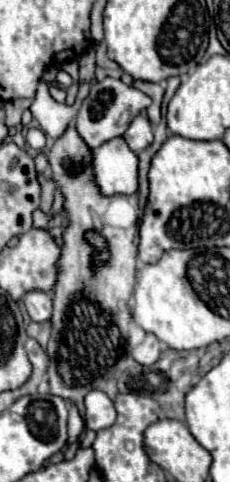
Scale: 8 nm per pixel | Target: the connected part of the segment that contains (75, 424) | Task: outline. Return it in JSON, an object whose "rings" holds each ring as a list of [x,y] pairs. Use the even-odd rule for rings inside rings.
{"rings":[[[71,407],[69,409],[69,425],[67,425],[67,443],[71,445],[71,443],[75,443],[77,441],[77,437],[79,437],[79,433],[83,431],[83,419],[79,417],[79,411],[75,409],[75,407]]]}

